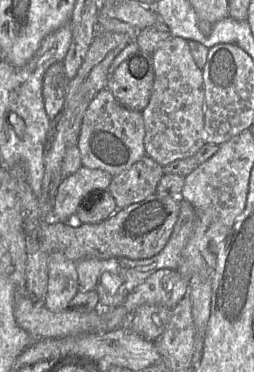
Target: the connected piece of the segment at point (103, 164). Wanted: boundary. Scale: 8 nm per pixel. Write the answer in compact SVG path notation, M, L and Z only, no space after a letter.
M103 88L89 103L82 119L77 142L82 166L106 171L114 177L146 155L144 138L142 113L126 108L108 88Z

